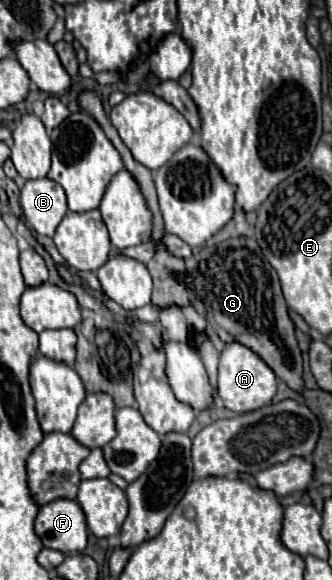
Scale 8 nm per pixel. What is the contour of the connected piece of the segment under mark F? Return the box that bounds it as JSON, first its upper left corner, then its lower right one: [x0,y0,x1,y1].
[34,499,88,555]

